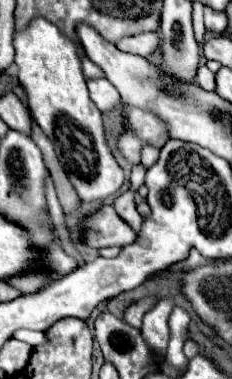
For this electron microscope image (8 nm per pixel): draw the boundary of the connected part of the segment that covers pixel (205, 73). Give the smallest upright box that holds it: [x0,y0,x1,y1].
[196,65,215,91]

